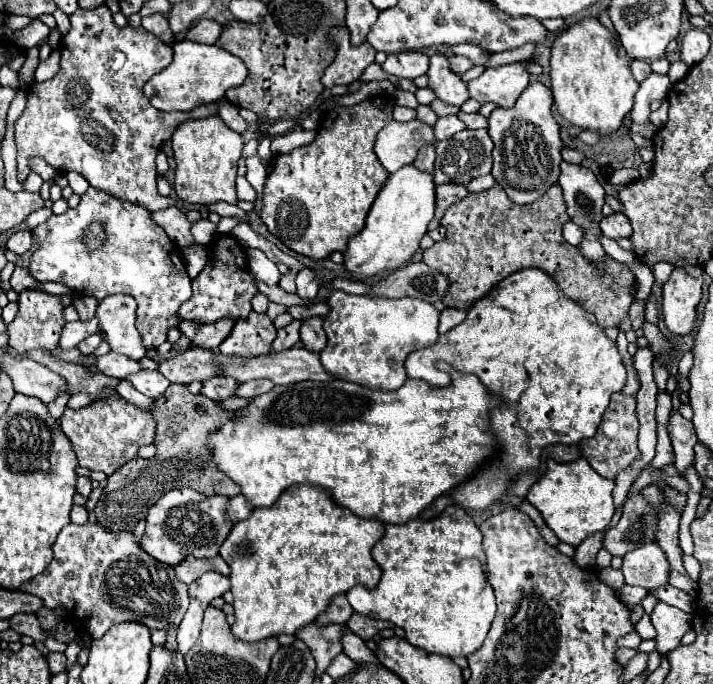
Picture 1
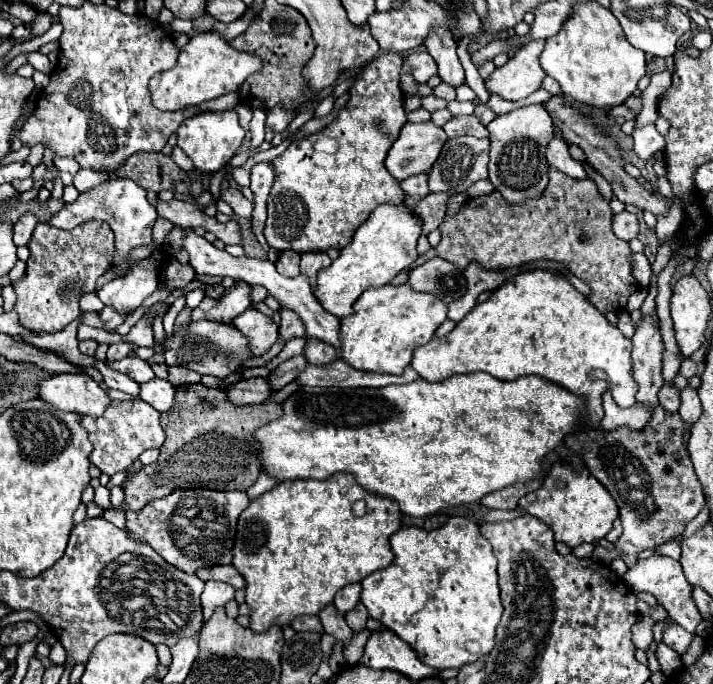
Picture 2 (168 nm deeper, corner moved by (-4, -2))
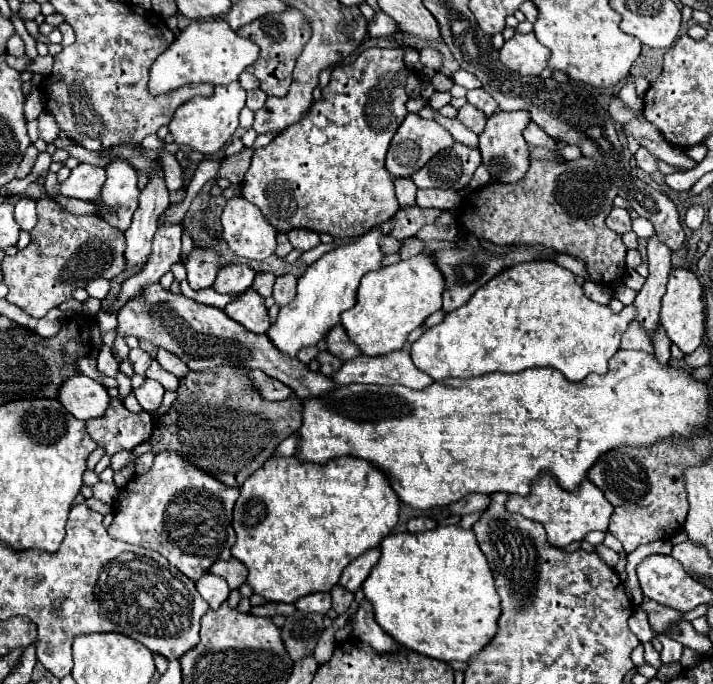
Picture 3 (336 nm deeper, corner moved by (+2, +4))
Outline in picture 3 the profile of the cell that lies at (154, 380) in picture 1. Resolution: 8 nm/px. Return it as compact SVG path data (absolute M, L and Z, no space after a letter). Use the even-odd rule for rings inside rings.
M145 379L145 383L143 383L139 389L133 389L133 393L135 393L139 405L141 405L145 411L155 413L155 411L159 409L161 401L163 401L165 389L163 389L163 385L161 385L159 381L155 381L155 379Z

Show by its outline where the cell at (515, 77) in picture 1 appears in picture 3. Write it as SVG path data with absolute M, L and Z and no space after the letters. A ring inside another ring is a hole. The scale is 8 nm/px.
M515 33L513 39L505 41L505 45L499 51L499 57L509 71L527 77L537 77L545 69L549 49L543 47L533 33Z

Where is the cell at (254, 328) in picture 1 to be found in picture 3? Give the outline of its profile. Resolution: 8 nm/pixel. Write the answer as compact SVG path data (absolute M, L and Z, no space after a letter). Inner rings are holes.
M247 289L247 293L231 301L225 307L225 313L257 335L263 335L269 329L269 317L263 305L263 297L255 289Z

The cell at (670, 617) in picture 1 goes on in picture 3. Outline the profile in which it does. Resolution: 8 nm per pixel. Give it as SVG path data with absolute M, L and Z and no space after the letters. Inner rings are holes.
M657 635L657 639L661 641L663 645L663 651L661 651L661 661L667 665L667 663L673 663L673 661L679 661L681 657L681 651L683 651L683 645L673 641L669 635Z

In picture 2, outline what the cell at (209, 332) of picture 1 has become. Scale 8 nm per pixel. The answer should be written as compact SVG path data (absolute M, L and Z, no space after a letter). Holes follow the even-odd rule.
M235 281L233 287L225 289L221 299L205 297L197 309L193 309L191 321L225 321L231 323L239 313L251 307L251 285L243 281Z

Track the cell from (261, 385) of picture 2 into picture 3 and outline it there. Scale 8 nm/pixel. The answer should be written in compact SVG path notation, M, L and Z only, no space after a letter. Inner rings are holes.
M251 371L249 373L249 379L253 383L253 387L261 393L261 397L265 399L287 399L293 391L291 387L283 385L281 381L277 379L271 379L269 375L265 375L263 371Z

